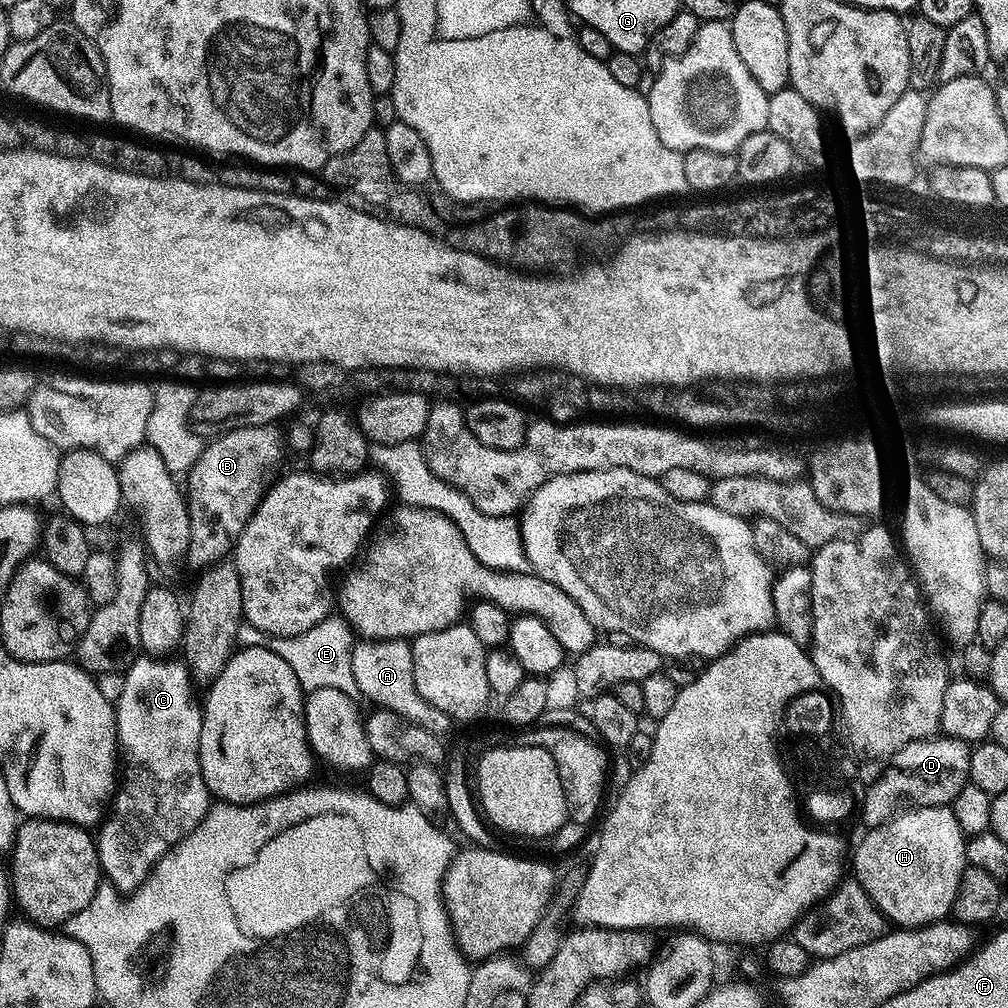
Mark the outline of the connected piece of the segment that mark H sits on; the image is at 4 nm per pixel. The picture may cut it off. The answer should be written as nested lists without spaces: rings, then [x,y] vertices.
[[[910,807],[896,814],[891,820],[876,827],[869,827],[861,838],[856,853],[851,853],[850,868],[854,879],[870,894],[893,925],[905,928],[923,928],[925,924],[943,921],[952,911],[952,903],[958,894],[960,879],[968,864],[966,858],[966,837],[954,818],[951,807]]]

